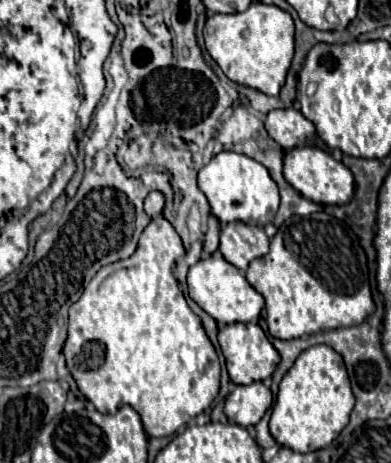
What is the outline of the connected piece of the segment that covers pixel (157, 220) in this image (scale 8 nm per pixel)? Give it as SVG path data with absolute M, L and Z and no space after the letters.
M150 192L146 202L144 202L144 212L150 216L150 222L148 222L148 226L144 228L144 232L140 236L136 252L130 258L126 258L126 260L118 260L114 264L108 264L108 266L100 268L98 274L90 280L90 284L84 288L80 300L74 302L72 308L70 308L68 338L66 338L66 344L64 344L66 366L68 366L70 374L72 374L72 378L76 380L80 392L96 406L96 410L100 414L116 414L118 408L124 406L124 404L132 406L140 414L140 420L144 424L146 436L170 436L170 434L174 434L178 428L186 426L188 420L192 420L194 416L204 412L212 404L212 400L218 396L218 390L220 390L220 362L218 362L218 354L216 354L212 342L208 340L200 318L190 310L190 306L188 306L188 302L186 302L186 298L184 298L184 294L182 294L174 274L172 274L172 266L174 266L176 258L180 258L184 254L184 246L182 246L182 240L176 234L174 226L162 216L162 208L164 208L164 196L160 192Z

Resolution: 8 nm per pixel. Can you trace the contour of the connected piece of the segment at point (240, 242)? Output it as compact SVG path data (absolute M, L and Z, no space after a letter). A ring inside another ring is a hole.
M240 221L222 226L219 242L222 256L240 270L246 270L254 258L260 258L268 252L268 238L266 238L264 230ZM250 230L256 236L256 243L250 239Z

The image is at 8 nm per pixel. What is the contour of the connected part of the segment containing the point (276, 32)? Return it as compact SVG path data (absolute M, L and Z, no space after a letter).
M252 2L248 10L236 14L212 14L204 26L208 54L222 72L236 84L278 96L294 58L294 22L278 6Z

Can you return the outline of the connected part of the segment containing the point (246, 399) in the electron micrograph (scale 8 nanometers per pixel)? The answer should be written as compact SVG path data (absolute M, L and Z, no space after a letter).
M252 382L248 386L236 386L226 398L224 414L238 426L256 424L264 412L272 406L272 394L262 382Z

